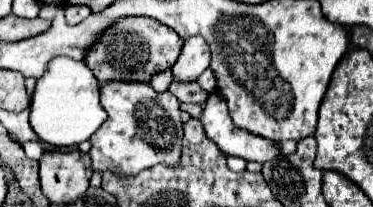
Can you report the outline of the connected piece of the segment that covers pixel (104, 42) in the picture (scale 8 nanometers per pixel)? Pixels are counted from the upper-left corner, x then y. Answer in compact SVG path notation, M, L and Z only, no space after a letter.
M128 18L114 24L106 36L86 54L86 64L100 84L108 80L126 80L126 82L148 82L152 74L168 70L180 56L184 40L168 26L148 20L148 18Z

